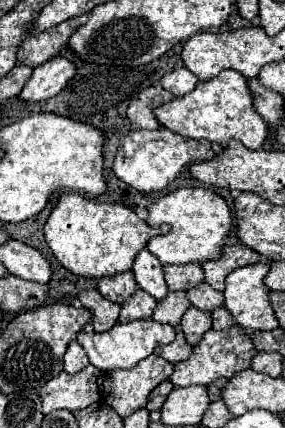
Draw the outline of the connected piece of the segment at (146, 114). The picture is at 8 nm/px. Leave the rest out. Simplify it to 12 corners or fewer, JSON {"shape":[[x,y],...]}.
{"shape":[[150,86],[132,100],[128,118],[134,128],[158,130],[154,110],[176,96]]}

